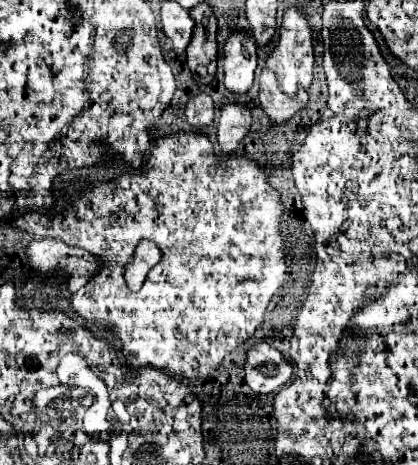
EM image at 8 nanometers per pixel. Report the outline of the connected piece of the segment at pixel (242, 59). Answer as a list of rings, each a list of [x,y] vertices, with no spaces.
[[[236,31],[224,45],[224,87],[232,93],[248,93],[256,71],[256,43],[248,33]]]

